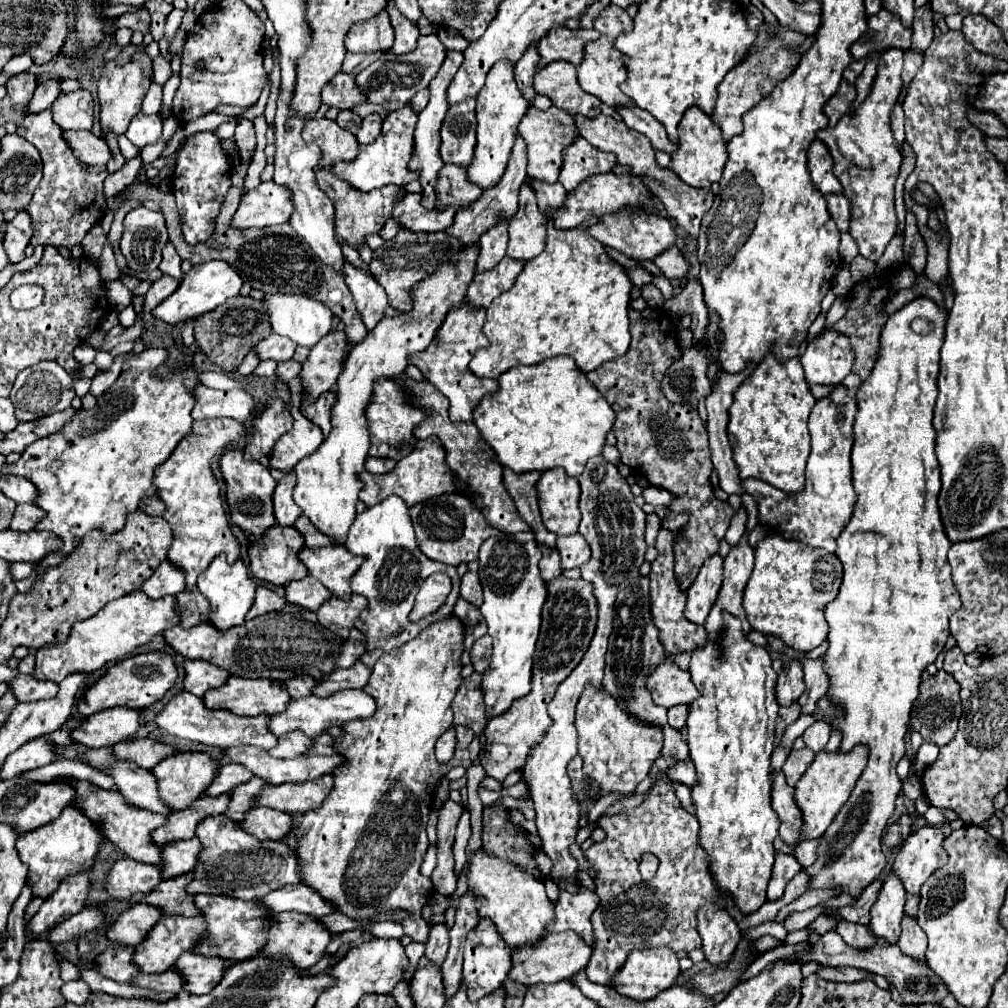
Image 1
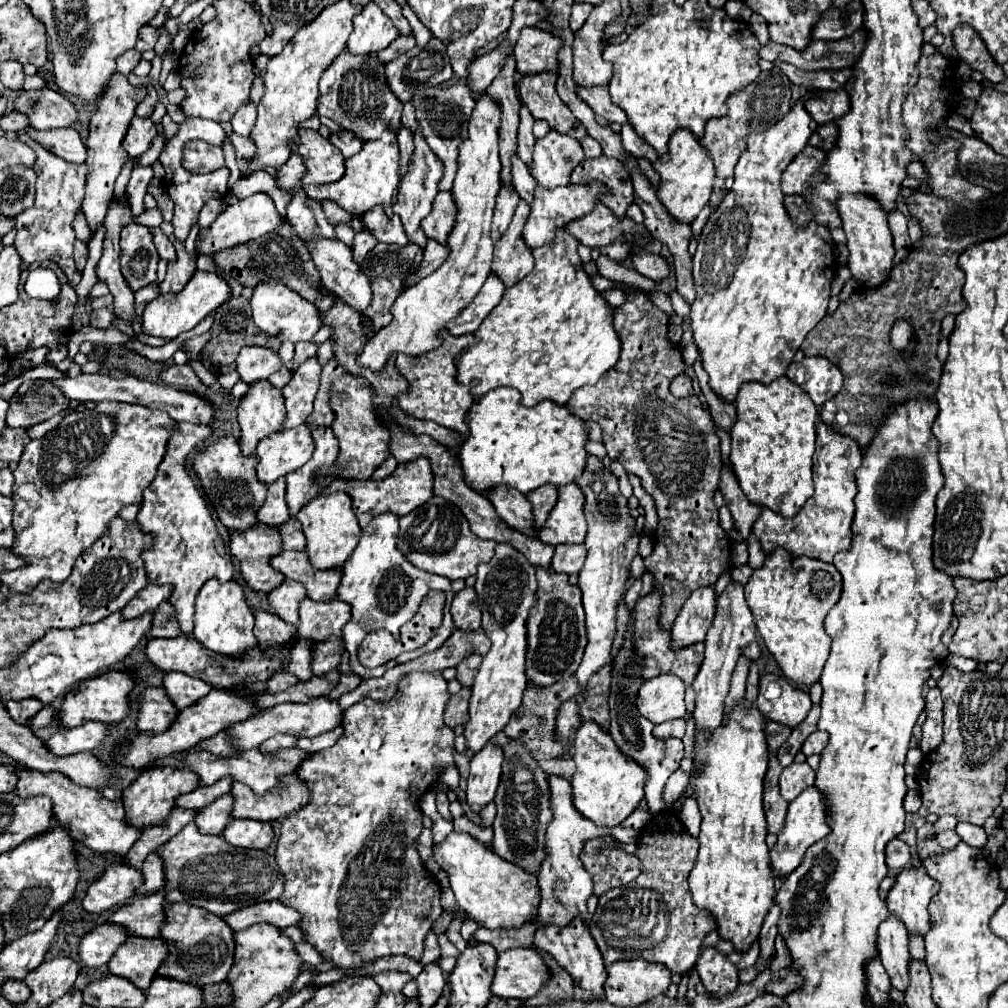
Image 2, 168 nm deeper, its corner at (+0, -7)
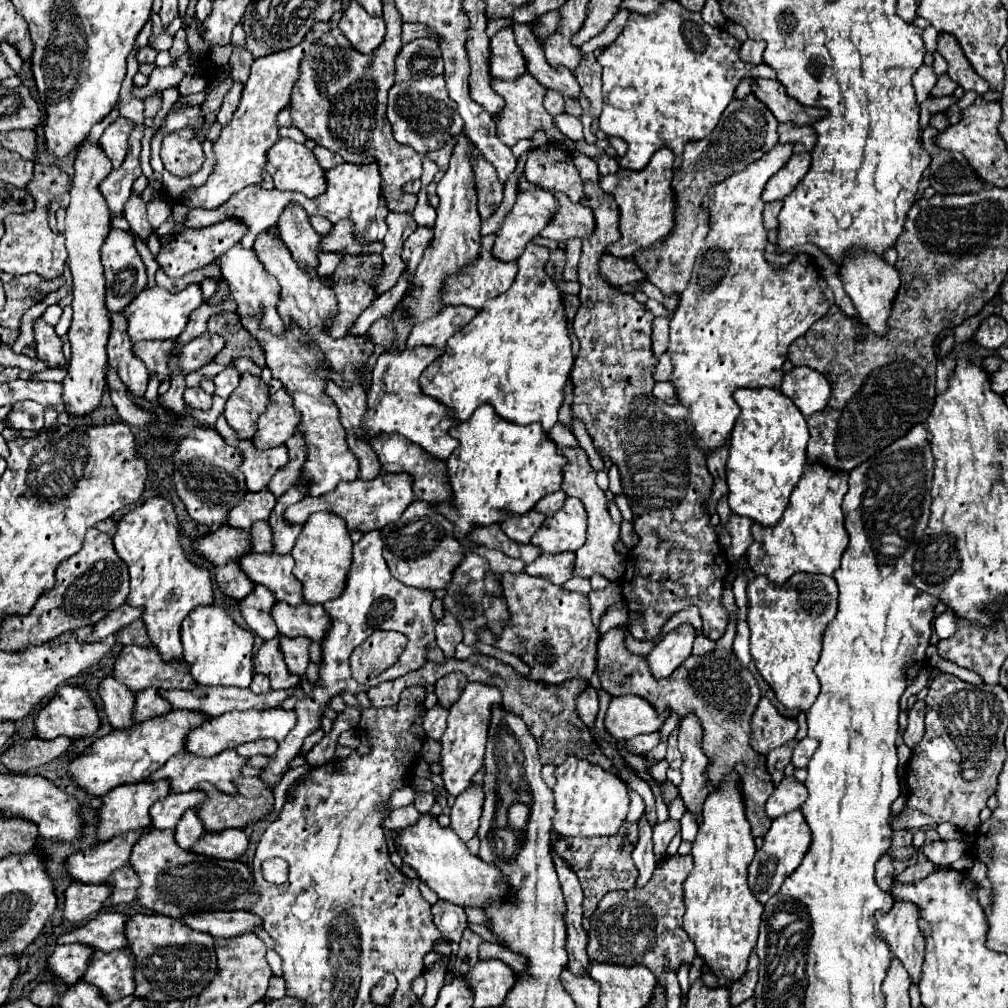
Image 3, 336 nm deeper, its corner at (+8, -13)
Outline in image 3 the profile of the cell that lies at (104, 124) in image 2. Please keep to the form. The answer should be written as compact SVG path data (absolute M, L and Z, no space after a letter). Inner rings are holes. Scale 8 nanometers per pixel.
M84 140L76 150L74 162L74 178L70 186L70 204L66 208L66 250L68 250L68 266L74 278L74 318L68 330L68 340L72 344L72 360L68 366L68 376L64 378L64 400L66 410L74 414L88 414L100 404L100 396L106 388L106 342L110 334L110 318L104 304L106 278L100 262L100 246L104 236L110 232L110 212L106 200L100 192L100 182L110 174L112 164L110 158L104 156L102 146L98 142Z

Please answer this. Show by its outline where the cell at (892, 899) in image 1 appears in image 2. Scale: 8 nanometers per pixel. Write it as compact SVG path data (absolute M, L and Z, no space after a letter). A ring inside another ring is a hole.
M890 916L878 928L878 952L880 952L882 966L890 976L892 988L904 994L906 984L910 984L908 978L910 954L908 954L908 932L898 918Z

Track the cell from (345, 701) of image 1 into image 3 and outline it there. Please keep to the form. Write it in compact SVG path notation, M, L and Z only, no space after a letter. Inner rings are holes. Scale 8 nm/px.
M272 708L266 712L250 710L250 712L226 712L218 718L206 720L200 728L192 730L186 738L186 750L198 756L216 756L222 750L236 748L240 744L260 740L260 738L274 738L274 740L284 740L286 734L296 726L298 718L294 710L284 710L284 708Z

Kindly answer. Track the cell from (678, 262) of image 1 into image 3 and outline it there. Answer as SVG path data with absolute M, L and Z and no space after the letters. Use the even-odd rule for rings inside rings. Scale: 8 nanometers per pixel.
M612 254L602 256L600 272L602 272L602 276L606 276L606 280L612 286L628 286L628 284L642 282L646 278L646 274L638 268L638 264L634 260L616 258Z

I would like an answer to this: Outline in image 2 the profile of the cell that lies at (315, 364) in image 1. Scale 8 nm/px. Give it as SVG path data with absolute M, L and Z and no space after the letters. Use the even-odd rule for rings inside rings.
M308 358L300 368L292 374L290 382L284 386L284 402L286 402L286 422L284 428L296 428L304 424L308 414L312 412L314 396L320 388L320 372L322 366L316 358Z

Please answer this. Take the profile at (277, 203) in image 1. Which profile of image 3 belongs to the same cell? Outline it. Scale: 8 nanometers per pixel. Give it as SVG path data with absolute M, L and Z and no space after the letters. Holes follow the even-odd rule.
M228 218L222 222L216 222L212 226L204 226L204 228L188 228L178 236L172 236L168 248L162 248L160 254L156 256L156 262L160 264L160 268L170 276L170 278L178 278L184 276L190 270L202 268L210 262L214 262L220 254L228 252L232 246L236 246L244 234L246 234L246 224L240 218Z

